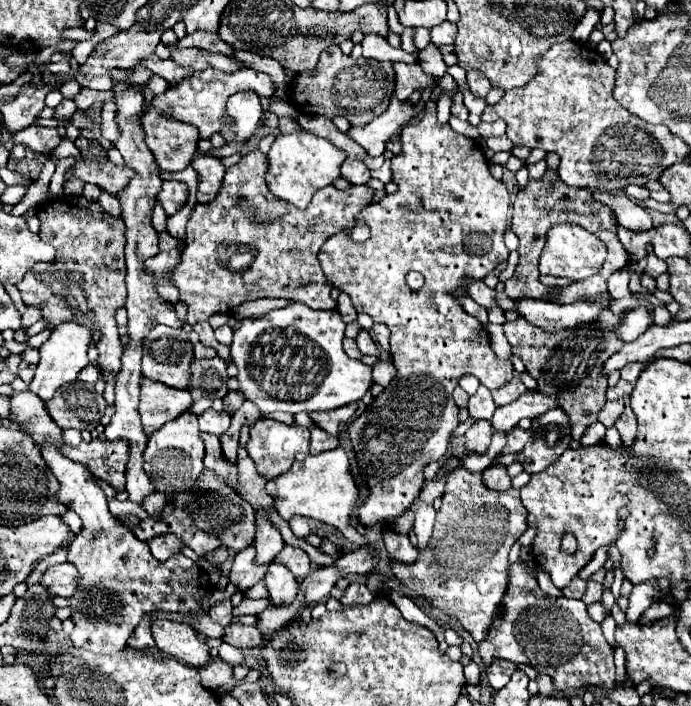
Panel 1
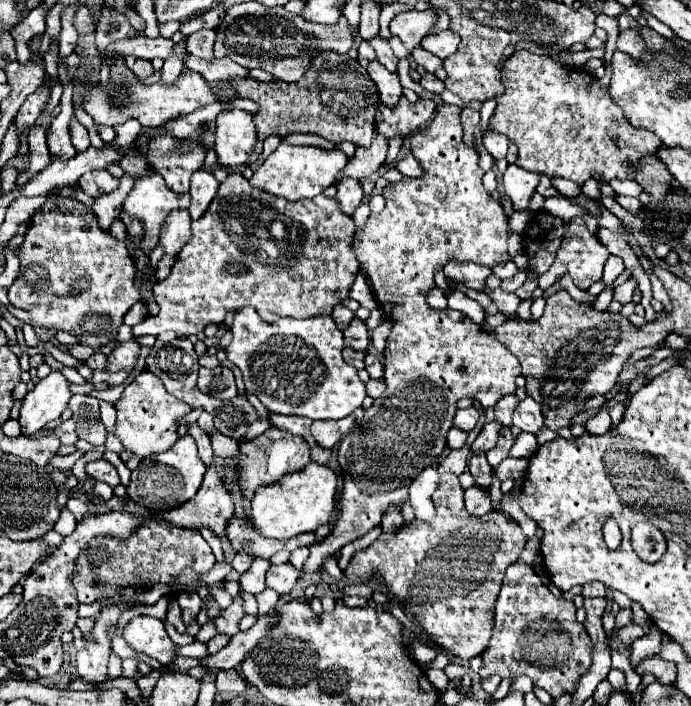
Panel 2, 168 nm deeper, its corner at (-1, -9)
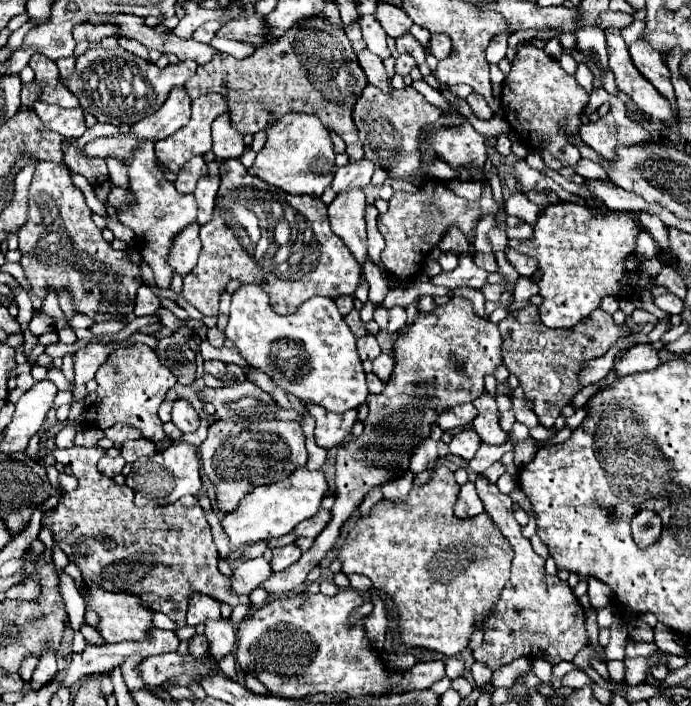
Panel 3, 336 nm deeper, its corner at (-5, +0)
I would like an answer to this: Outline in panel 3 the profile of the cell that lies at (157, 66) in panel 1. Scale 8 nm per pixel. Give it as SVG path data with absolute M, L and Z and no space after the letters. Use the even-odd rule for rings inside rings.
M119 38L119 46L121 46L121 48L125 48L127 52L131 52L131 54L135 54L135 56L143 58L143 60L149 60L149 50L147 50L147 46L143 46L143 44L141 44L141 42L137 42L137 40Z

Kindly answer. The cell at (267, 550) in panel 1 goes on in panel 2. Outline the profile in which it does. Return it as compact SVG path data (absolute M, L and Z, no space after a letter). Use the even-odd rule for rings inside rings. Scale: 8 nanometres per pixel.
M255 559L255 561L251 563L251 567L239 577L241 589L247 591L247 593L253 593L253 595L261 593L261 591L267 587L267 585L265 585L265 573L267 573L269 567L271 567L269 561Z

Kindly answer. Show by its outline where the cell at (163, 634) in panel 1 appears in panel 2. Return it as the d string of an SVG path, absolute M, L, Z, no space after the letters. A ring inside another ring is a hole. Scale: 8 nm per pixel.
M133 617L123 627L123 639L137 651L143 653L161 665L167 665L173 661L175 655L175 643L167 637L163 621L155 617Z

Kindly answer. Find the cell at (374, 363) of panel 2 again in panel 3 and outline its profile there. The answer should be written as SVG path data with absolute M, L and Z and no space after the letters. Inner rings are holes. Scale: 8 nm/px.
M379 354L379 356L373 360L373 372L375 372L383 382L389 380L391 370L393 370L393 358L391 358L389 354Z

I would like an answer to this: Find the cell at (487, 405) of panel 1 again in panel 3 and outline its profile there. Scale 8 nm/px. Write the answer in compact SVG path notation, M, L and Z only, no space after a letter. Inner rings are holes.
M465 402L465 404L459 404L459 406L453 406L453 408L445 410L441 414L439 428L449 430L449 428L457 428L457 426L469 426L475 416L477 416L475 406L471 402Z

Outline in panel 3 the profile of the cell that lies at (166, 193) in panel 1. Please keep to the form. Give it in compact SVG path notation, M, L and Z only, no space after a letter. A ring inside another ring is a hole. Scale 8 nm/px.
M193 222L187 228L183 228L177 234L177 238L173 238L171 250L169 250L169 264L173 270L177 270L181 276L185 276L197 264L199 252L201 252L199 224Z

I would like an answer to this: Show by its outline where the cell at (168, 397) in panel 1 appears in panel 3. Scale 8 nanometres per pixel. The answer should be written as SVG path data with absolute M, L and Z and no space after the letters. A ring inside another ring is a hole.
M135 344L131 348L115 350L109 360L97 370L95 380L99 382L97 402L87 410L87 420L93 426L105 430L109 426L115 426L117 422L123 422L137 428L141 436L151 440L157 448L171 444L171 438L165 434L157 410L167 392L177 384L177 378L157 360L157 354L149 346Z

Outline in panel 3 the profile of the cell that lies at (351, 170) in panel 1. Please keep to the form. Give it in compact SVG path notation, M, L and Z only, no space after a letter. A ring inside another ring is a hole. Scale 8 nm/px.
M347 190L335 196L329 204L329 222L333 232L351 248L359 264L367 256L367 234L365 234L365 194L363 190Z

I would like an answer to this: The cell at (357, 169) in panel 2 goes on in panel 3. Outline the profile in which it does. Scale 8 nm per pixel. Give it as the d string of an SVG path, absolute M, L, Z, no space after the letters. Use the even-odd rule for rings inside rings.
M367 158L357 160L357 162L349 162L345 166L339 166L335 172L335 178L331 182L331 188L339 194L345 192L349 188L365 188L371 182L375 164Z

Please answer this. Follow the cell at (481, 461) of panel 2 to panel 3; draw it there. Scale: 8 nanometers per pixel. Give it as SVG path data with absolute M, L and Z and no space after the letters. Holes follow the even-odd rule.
M477 476L475 486L485 512L493 518L497 528L505 534L515 550L509 584L503 588L501 598L497 600L495 614L485 622L483 644L481 648L473 650L475 660L489 666L491 670L507 666L521 656L533 660L541 658L551 662L553 666L563 660L571 662L573 656L589 644L585 632L585 614L577 596L567 582L559 580L557 576L547 576L545 560L537 556L531 548L531 542L521 536L521 526L513 516L511 498L507 494L501 494L499 488L485 476Z

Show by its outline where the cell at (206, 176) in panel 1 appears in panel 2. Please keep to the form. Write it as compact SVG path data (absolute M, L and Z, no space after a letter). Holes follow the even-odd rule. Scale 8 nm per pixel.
M197 171L191 177L191 207L189 207L189 215L193 221L201 219L201 215L207 211L209 203L213 201L215 193L219 189L219 181L209 173L209 171Z

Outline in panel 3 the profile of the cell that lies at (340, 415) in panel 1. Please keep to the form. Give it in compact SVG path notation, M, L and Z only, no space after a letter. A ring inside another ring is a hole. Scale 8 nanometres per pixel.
M309 404L309 412L315 416L317 428L315 428L315 442L321 448L333 448L339 446L343 440L347 440L351 436L351 428L353 422L357 420L357 410L349 410L343 414L333 414L325 408L317 408L313 404Z

